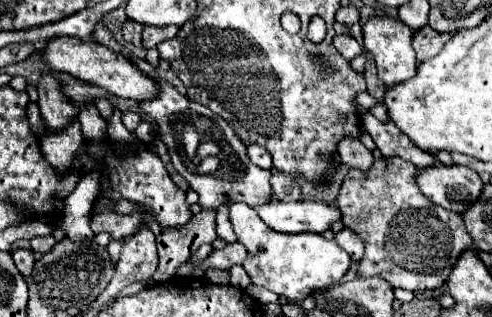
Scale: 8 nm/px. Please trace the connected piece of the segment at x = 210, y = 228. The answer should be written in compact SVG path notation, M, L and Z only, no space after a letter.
M202 210L193 220L181 228L157 228L157 224L149 224L157 238L159 250L159 268L153 276L155 282L163 282L175 276L177 264L183 264L191 258L193 250L197 250L203 242L213 242L217 238L216 211Z

